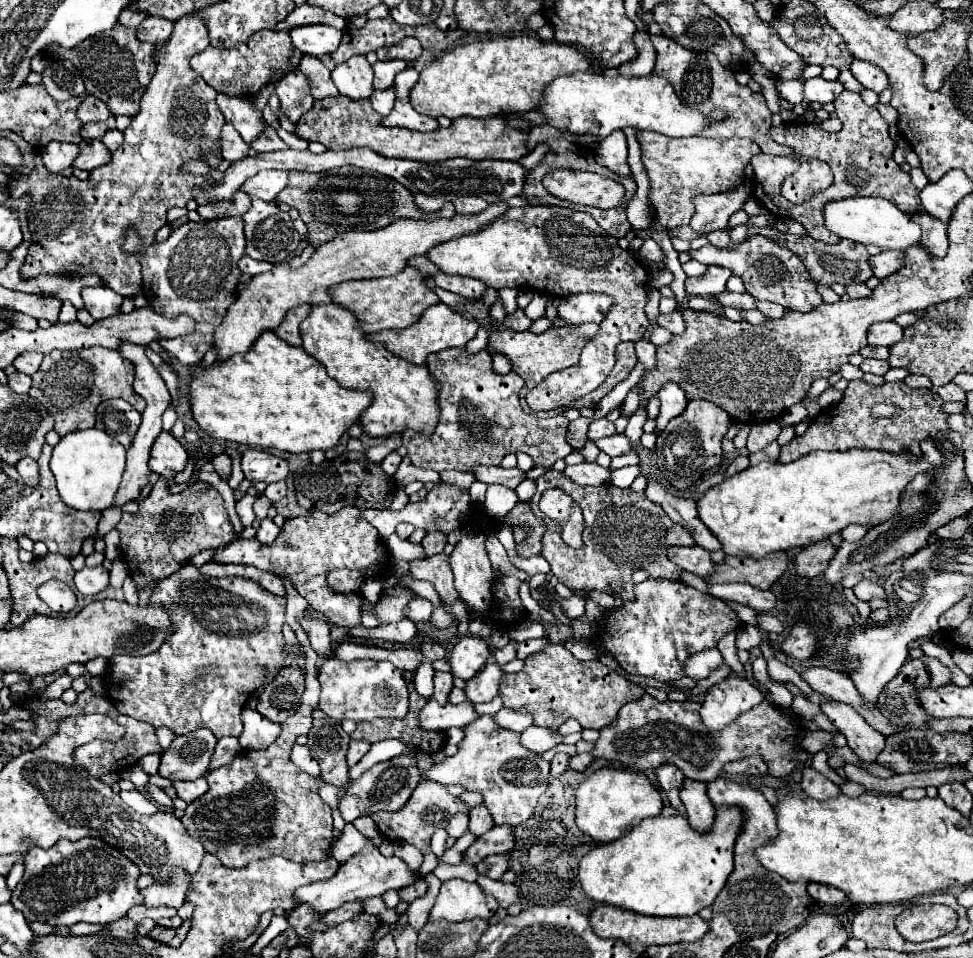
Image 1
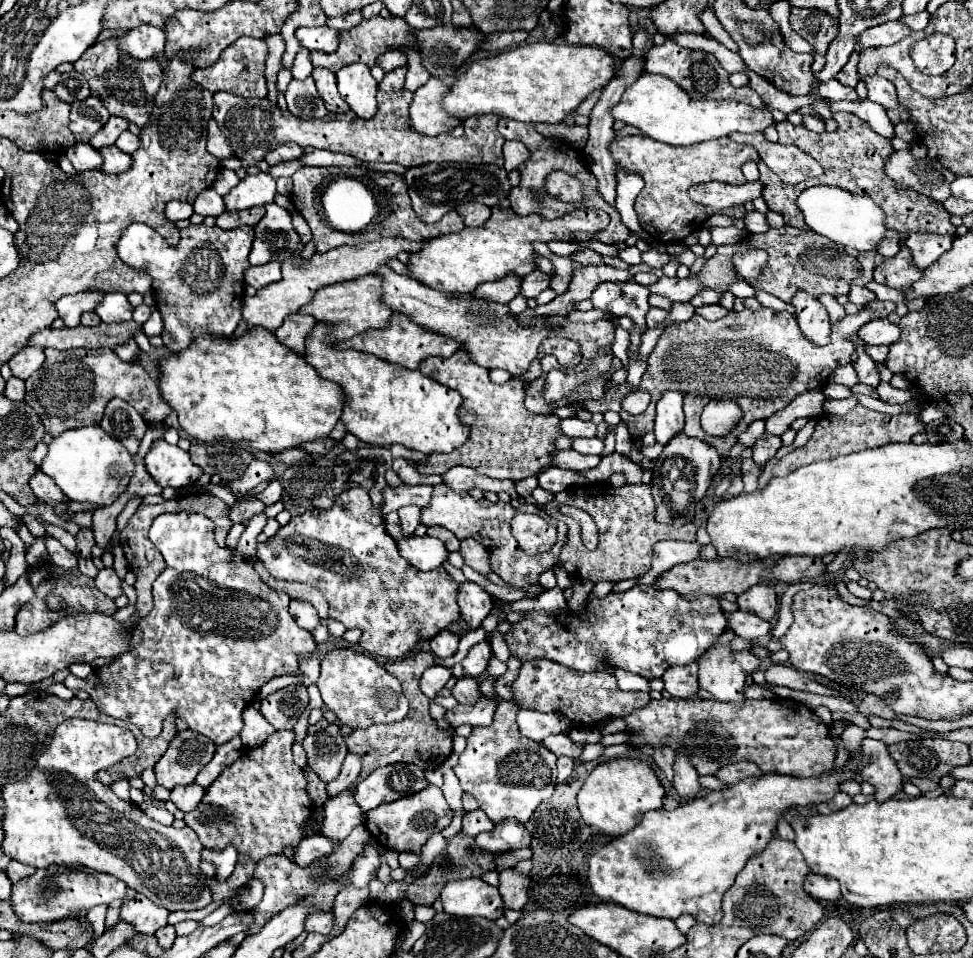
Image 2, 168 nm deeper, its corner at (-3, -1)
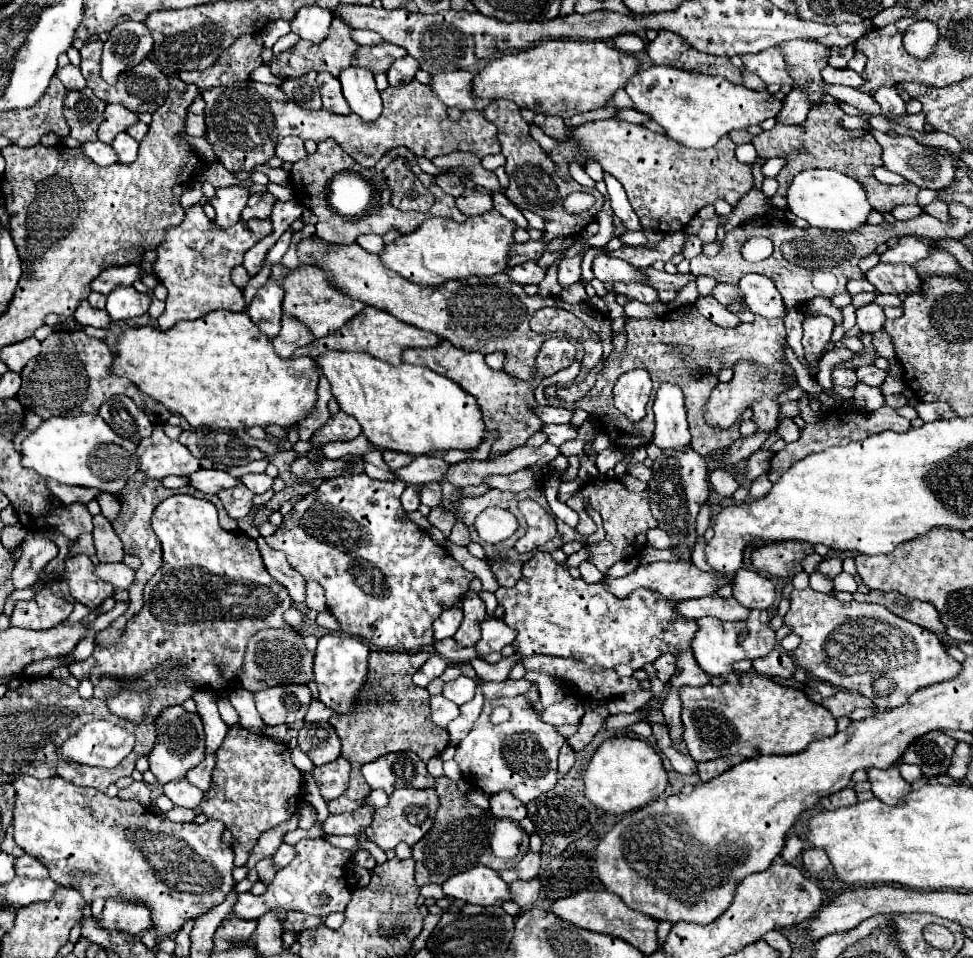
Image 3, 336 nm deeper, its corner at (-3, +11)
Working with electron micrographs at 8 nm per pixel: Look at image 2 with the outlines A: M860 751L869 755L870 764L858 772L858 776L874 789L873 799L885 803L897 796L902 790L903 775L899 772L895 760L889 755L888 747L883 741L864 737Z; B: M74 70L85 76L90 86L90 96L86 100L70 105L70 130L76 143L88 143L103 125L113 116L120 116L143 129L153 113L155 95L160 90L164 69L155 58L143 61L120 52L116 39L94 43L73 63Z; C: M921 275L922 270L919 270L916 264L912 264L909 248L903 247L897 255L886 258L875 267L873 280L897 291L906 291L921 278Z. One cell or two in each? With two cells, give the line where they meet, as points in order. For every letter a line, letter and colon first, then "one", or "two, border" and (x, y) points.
A: one
B: two, border (90, 95), (94, 95), (112, 114)
C: one

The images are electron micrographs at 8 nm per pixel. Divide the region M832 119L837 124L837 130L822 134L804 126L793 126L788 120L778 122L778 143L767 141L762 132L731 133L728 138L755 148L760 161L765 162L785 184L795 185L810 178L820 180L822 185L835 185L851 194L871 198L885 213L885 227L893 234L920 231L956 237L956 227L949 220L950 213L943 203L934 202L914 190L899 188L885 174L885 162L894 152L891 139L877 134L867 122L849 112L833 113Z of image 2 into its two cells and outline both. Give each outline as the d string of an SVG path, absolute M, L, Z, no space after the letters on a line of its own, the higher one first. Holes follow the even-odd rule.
M849 112L833 113L832 119L837 124L837 130L825 131L822 134L810 131L804 126L793 126L788 120L778 122L776 125L779 133L778 144L795 145L817 160L824 171L820 180L822 185L835 185L851 194L871 198L885 213L885 227L889 232L898 235L903 232L920 231L956 237L956 227L949 220L950 213L945 210L943 203L934 202L928 196L914 190L899 188L885 174L885 162L894 152L891 139L877 134L867 122Z
M762 132L750 134L731 133L728 138L740 144L752 146L760 161L765 162L785 183L795 185L810 179L821 180L824 174L821 164L795 145L782 145L767 141Z

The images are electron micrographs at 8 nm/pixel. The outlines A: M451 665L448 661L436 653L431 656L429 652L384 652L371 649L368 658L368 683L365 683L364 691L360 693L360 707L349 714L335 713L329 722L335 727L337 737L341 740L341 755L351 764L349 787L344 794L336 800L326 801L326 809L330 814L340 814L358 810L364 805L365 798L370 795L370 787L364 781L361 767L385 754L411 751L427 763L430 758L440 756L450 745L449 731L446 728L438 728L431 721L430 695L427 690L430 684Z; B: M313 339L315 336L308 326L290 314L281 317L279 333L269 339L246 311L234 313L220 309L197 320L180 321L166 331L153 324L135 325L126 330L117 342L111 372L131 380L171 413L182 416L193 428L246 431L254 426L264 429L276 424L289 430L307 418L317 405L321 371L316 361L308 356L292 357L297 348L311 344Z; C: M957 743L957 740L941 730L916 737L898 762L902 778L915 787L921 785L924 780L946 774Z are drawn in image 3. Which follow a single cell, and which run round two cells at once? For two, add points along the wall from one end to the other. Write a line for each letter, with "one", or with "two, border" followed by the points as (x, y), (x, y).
A: two, border (430, 655), (414, 672), (411, 679), (417, 685), (426, 687)
B: two, border (272, 339), (271, 343), (276, 353), (282, 357), (291, 357)
C: two, border (899, 762), (918, 765), (925, 779)

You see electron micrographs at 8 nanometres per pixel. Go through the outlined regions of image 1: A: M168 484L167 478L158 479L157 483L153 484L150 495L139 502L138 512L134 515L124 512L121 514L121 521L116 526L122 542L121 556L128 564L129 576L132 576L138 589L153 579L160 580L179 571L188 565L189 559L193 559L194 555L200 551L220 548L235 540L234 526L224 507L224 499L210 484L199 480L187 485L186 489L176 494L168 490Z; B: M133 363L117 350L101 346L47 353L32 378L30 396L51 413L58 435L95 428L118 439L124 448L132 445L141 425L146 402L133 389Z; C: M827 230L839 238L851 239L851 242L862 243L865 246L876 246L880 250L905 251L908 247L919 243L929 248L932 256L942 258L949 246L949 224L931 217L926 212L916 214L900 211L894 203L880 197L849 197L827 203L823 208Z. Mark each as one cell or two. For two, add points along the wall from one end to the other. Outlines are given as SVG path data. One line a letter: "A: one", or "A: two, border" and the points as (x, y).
A: one
B: two, border (140, 414), (124, 398), (117, 397), (102, 400), (95, 409), (95, 427)
C: two, border (911, 214), (911, 218), (921, 228), (919, 242)

